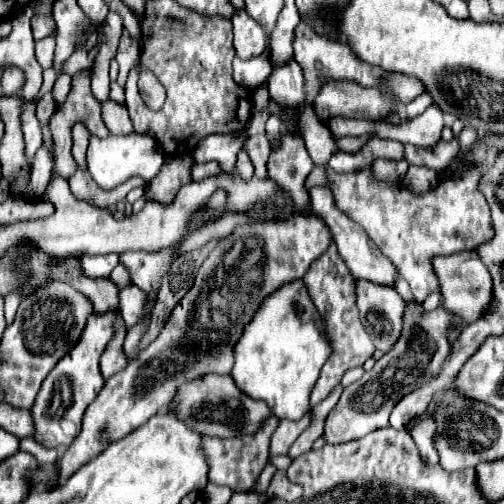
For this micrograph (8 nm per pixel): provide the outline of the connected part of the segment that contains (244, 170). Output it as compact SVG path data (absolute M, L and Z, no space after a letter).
M244 150L239 152L237 156L237 162L235 162L235 174L243 176L243 180L249 180L253 176L253 162L249 160L249 156Z

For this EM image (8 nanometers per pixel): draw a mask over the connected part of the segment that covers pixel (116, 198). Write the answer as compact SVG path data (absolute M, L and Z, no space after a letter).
M77 170L75 174L69 179L69 186L71 192L79 200L84 200L87 203L97 206L99 208L108 209L116 205L120 212L125 211L124 197L134 188L144 187L146 184L139 176L133 176L126 182L119 185L113 190L106 191L95 183L88 172Z

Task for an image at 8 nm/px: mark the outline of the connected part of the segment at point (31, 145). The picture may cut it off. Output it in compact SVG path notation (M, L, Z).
M25 102L23 104L23 114L21 114L21 128L25 134L25 152L29 162L33 160L33 154L37 152L37 148L43 144L43 130L41 130L41 122L37 120L37 102Z

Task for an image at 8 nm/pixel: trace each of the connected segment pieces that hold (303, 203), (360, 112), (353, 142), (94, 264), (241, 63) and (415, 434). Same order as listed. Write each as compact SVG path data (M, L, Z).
M285 134L279 150L271 152L267 168L269 168L269 176L275 182L279 182L283 190L291 192L295 206L307 210L311 200L309 200L308 191L304 188L304 183L313 170L313 160L303 140L291 134Z
M337 80L335 84L323 84L319 88L313 110L321 120L329 116L381 120L393 112L393 104L383 100L377 88L359 88L355 82Z
M351 136L351 138L339 138L339 148L343 152L355 152L361 144L367 144L367 140L371 140L375 136Z
M107 254L107 256L81 256L81 264L87 276L109 276L111 270L117 266L119 254Z
M267 52L253 56L253 58L239 58L233 60L233 78L237 84L243 84L245 88L253 90L259 84L265 82L269 76L269 56Z
M425 420L423 424L415 424L411 428L411 438L415 440L417 448L419 448L419 454L423 456L423 460L427 464L439 464L439 456L433 448L433 438L435 438L435 424L433 420Z

